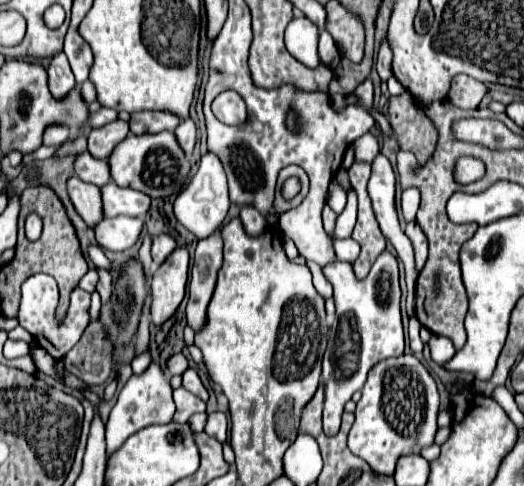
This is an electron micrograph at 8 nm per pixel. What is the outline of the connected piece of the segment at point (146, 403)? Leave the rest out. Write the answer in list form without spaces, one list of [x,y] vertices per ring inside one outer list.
[[[150,363],[150,367],[144,373],[132,375],[128,379],[128,383],[122,387],[122,391],[118,395],[116,405],[112,407],[110,419],[106,423],[106,455],[110,457],[136,431],[140,431],[148,425],[170,423],[172,415],[174,415],[174,399],[172,399],[170,375],[158,363]]]

